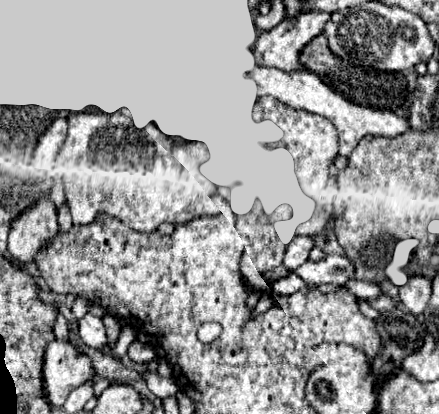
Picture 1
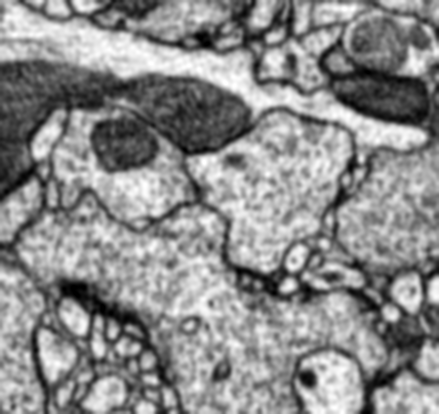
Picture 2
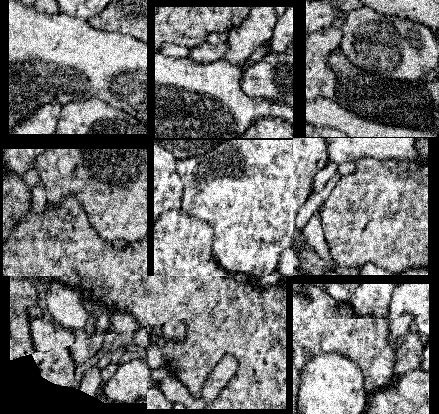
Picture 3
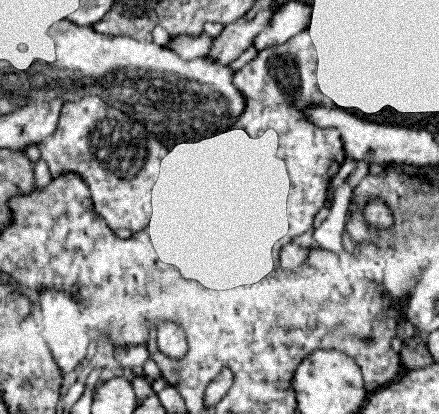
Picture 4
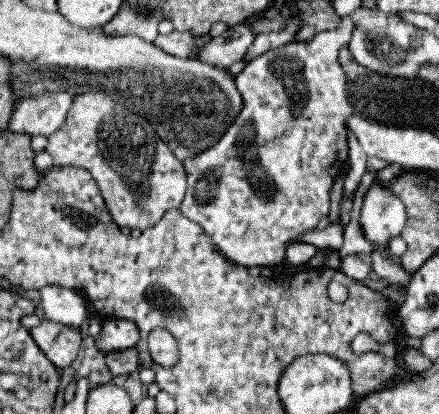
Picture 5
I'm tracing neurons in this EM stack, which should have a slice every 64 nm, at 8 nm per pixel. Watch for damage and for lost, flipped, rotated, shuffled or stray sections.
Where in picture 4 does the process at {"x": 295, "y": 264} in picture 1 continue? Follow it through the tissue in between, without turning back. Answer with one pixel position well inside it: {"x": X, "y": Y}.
{"x": 293, "y": 254}

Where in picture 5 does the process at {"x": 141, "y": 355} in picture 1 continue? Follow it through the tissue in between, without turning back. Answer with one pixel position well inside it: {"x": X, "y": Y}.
{"x": 124, "y": 363}

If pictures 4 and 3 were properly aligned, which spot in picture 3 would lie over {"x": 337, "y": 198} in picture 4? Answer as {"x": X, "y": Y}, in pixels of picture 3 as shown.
{"x": 318, "y": 199}

